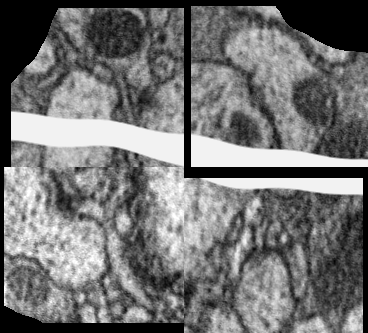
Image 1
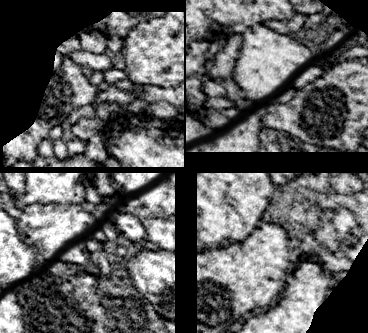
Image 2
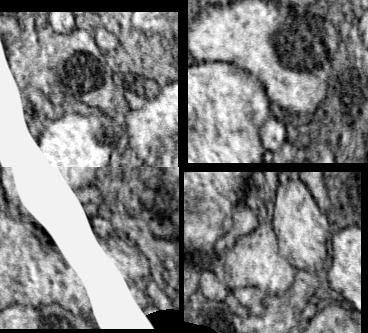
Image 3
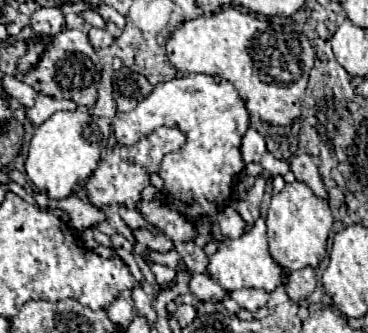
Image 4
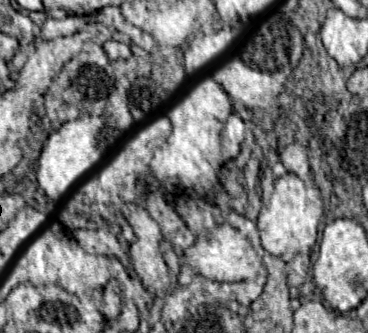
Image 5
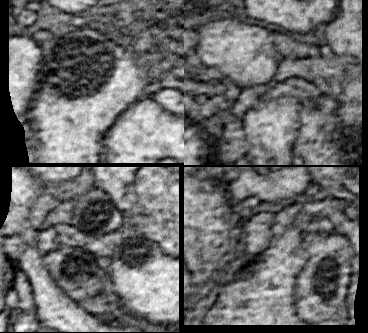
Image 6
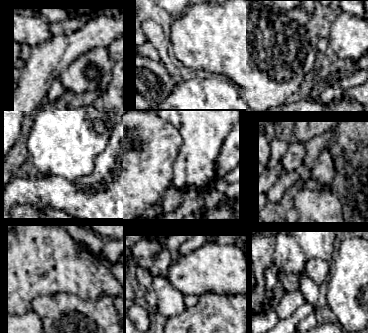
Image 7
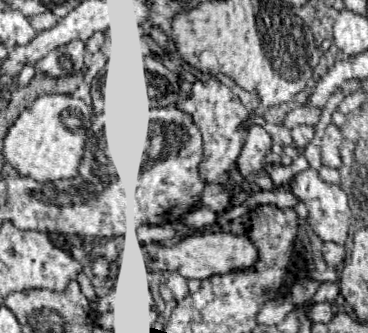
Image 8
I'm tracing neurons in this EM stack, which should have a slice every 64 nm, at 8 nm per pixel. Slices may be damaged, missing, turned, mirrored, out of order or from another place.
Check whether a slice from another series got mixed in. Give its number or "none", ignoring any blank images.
none

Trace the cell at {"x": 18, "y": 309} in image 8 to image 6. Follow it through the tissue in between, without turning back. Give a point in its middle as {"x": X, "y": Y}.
{"x": 321, "y": 287}

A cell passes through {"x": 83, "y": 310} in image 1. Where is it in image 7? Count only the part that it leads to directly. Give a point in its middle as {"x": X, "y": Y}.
{"x": 140, "y": 318}

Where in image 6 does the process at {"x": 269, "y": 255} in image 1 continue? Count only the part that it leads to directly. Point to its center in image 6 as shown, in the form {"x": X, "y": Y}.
{"x": 246, "y": 52}

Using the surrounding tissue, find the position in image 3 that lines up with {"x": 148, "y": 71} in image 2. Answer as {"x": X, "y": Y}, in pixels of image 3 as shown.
{"x": 135, "y": 263}

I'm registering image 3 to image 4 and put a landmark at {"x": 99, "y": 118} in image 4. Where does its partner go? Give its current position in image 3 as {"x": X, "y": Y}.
{"x": 113, "y": 117}

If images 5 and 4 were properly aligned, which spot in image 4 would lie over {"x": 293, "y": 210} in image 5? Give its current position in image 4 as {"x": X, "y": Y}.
{"x": 303, "y": 218}

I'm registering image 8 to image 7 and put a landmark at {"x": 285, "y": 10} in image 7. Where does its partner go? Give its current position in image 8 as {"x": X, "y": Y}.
{"x": 293, "y": 9}

